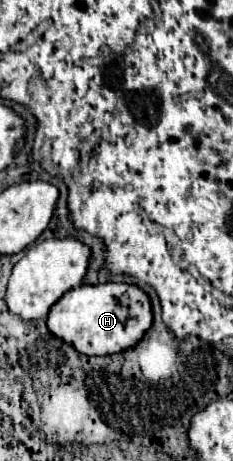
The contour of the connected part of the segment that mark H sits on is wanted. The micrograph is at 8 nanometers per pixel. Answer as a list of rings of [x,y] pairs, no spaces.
[[[129,283],[79,285],[67,291],[49,311],[47,327],[65,343],[73,343],[85,355],[111,355],[133,349],[153,325],[153,309],[147,293]]]

